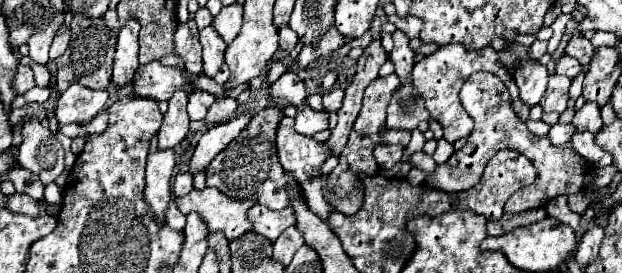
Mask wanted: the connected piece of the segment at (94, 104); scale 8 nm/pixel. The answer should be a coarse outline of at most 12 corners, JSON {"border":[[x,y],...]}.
{"border":[[69,86],[59,96],[61,124],[91,120],[105,108],[107,90]]}

